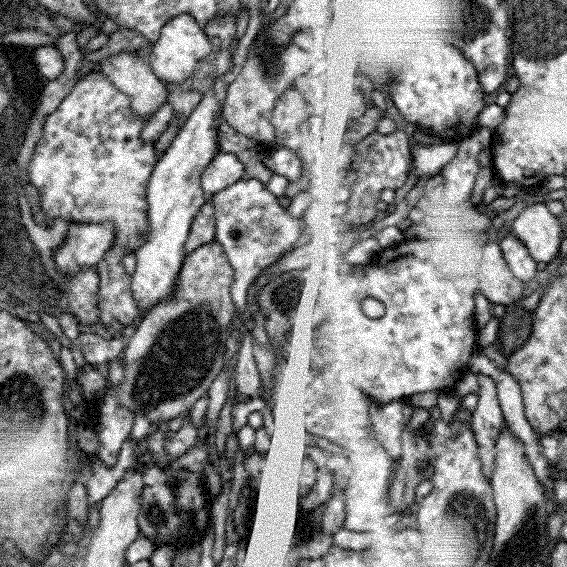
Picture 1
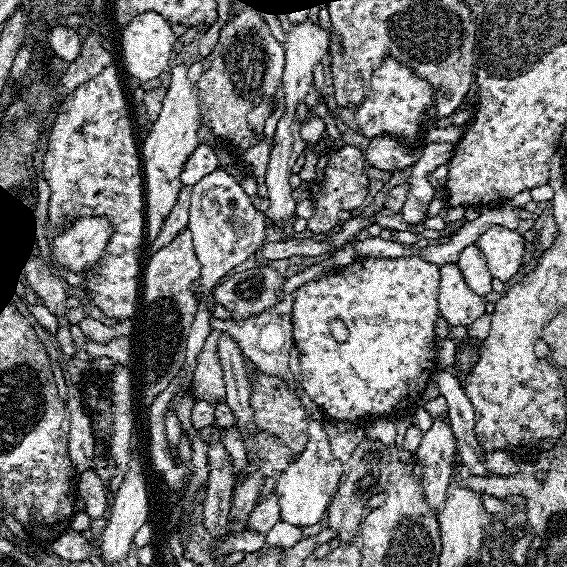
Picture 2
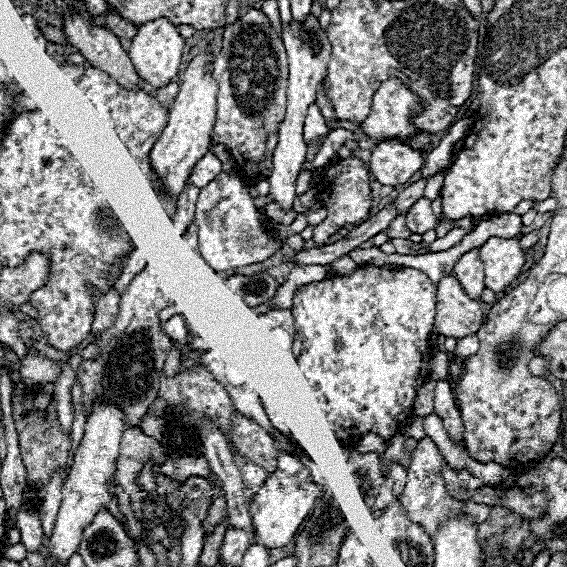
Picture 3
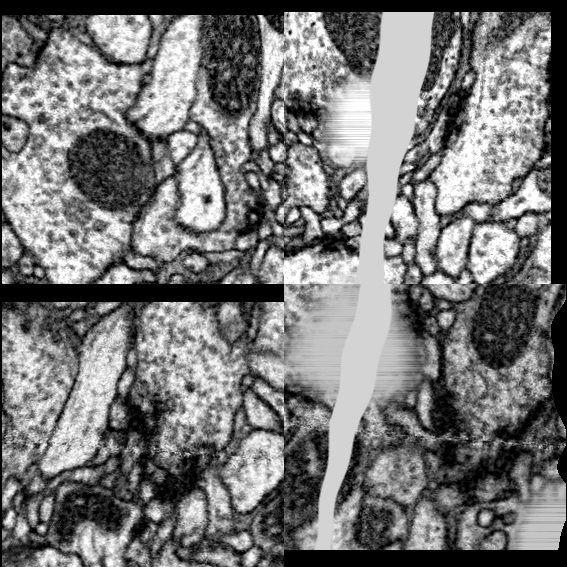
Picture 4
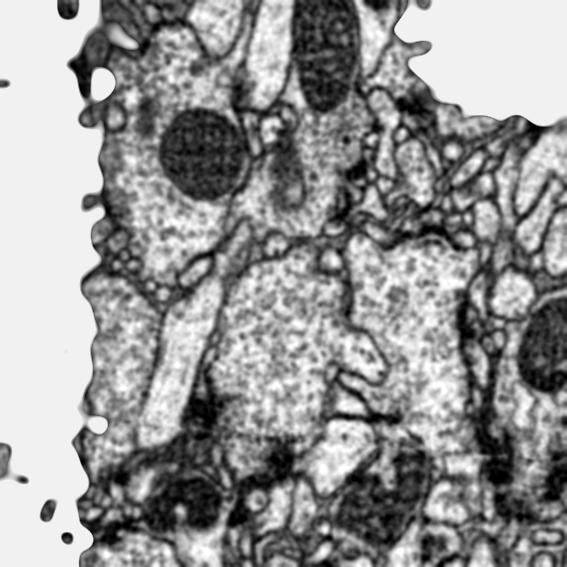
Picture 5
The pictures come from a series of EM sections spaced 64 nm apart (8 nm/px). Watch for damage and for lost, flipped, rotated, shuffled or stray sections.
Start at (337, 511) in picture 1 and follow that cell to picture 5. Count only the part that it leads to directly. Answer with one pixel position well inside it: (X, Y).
(275, 517)

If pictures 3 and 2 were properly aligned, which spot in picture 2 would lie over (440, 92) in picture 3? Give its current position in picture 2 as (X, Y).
(441, 82)

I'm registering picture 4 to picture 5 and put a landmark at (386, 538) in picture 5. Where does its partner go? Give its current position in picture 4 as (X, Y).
(307, 518)

